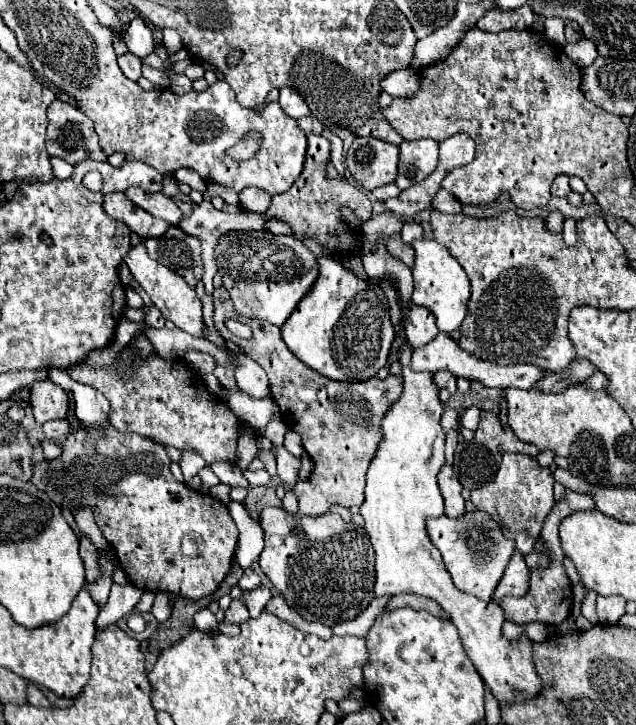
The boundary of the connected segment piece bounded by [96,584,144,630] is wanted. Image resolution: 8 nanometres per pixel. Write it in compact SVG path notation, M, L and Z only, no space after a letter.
M114 584L104 610L100 610L100 614L96 618L96 628L104 630L110 624L114 624L118 618L122 618L124 614L132 612L143 593L142 590L136 588L136 586L132 586L132 584L126 584L126 586Z

